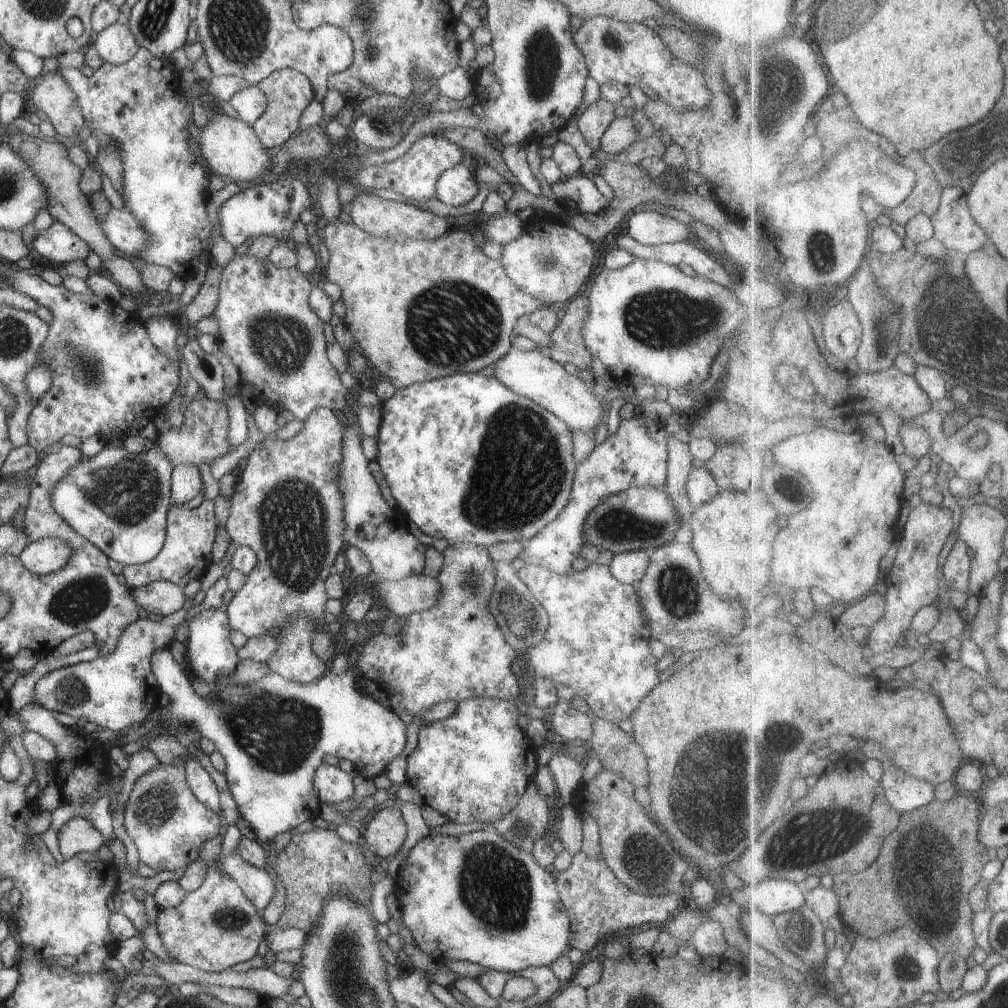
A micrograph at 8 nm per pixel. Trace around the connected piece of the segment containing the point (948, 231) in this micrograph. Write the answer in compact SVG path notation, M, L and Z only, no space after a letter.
M945 186L940 210L933 217L938 237L949 250L974 252L991 242L986 229L976 220L969 194L960 187Z

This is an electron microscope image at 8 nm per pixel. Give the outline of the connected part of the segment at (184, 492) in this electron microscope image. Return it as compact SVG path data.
M178 464L171 472L171 500L173 504L182 505L204 492L198 468L187 464Z

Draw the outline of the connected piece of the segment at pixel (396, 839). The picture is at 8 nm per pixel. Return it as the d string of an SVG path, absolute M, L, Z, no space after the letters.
M398 807L378 810L367 824L366 846L378 857L394 857L407 837L407 824Z

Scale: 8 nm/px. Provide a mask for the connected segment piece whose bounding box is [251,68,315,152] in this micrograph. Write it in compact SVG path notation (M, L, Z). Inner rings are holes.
M291 68L274 71L256 85L266 95L268 104L264 114L251 127L260 142L274 152L301 127L300 114L315 99L315 92L308 77Z

